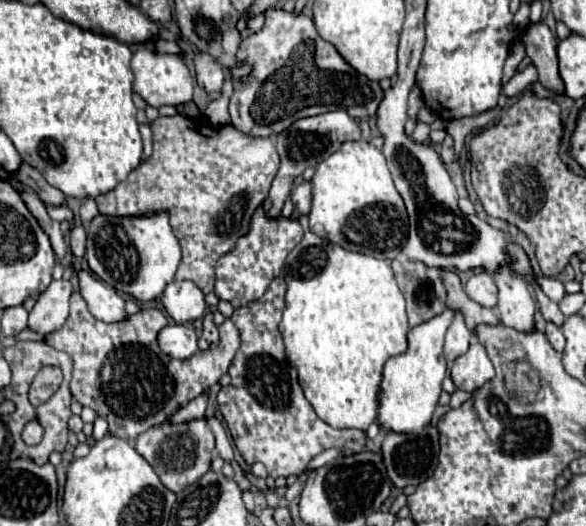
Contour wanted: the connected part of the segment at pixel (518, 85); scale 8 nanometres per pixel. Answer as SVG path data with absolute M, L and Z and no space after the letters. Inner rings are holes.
M527 66L525 70L517 72L507 84L505 84L505 96L513 98L519 92L523 92L527 86L531 86L533 82L537 82L537 70L533 66Z

